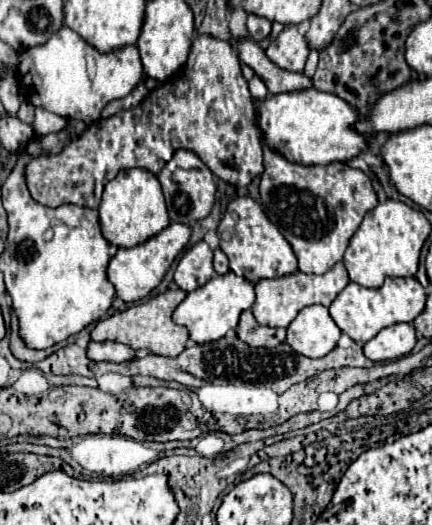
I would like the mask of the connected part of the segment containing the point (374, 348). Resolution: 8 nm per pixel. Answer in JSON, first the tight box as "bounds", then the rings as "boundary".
{"bounds":[363,323,415,363],"boundary":[[[395,323],[391,327],[381,329],[371,341],[367,341],[363,351],[367,359],[383,363],[411,353],[415,341],[415,327],[411,323]]]}

